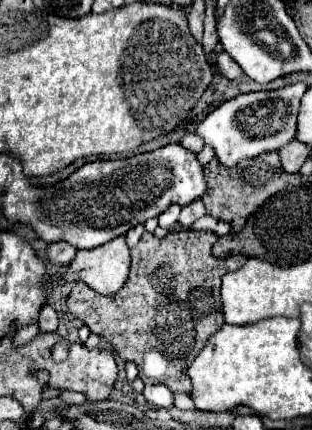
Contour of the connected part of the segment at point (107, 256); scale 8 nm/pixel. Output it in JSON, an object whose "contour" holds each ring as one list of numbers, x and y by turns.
{"contour":[[114,239,114,243,106,243,106,247,94,247,94,251,78,251,74,261,68,265,68,271,63,276,53,275,47,284,53,288,63,285,65,282,84,281,100,295,114,295,128,279,130,271,130,249,126,245,126,239]]}

